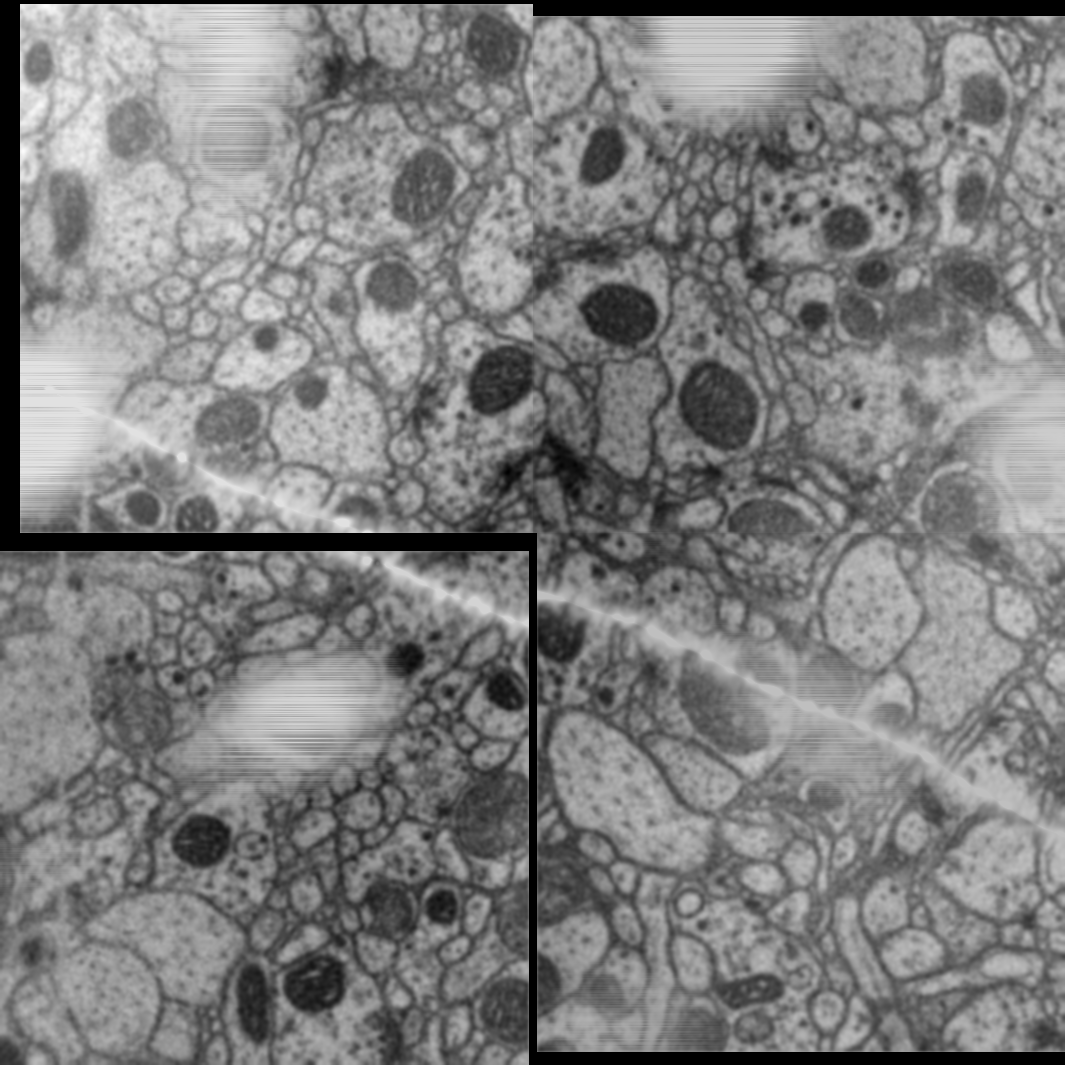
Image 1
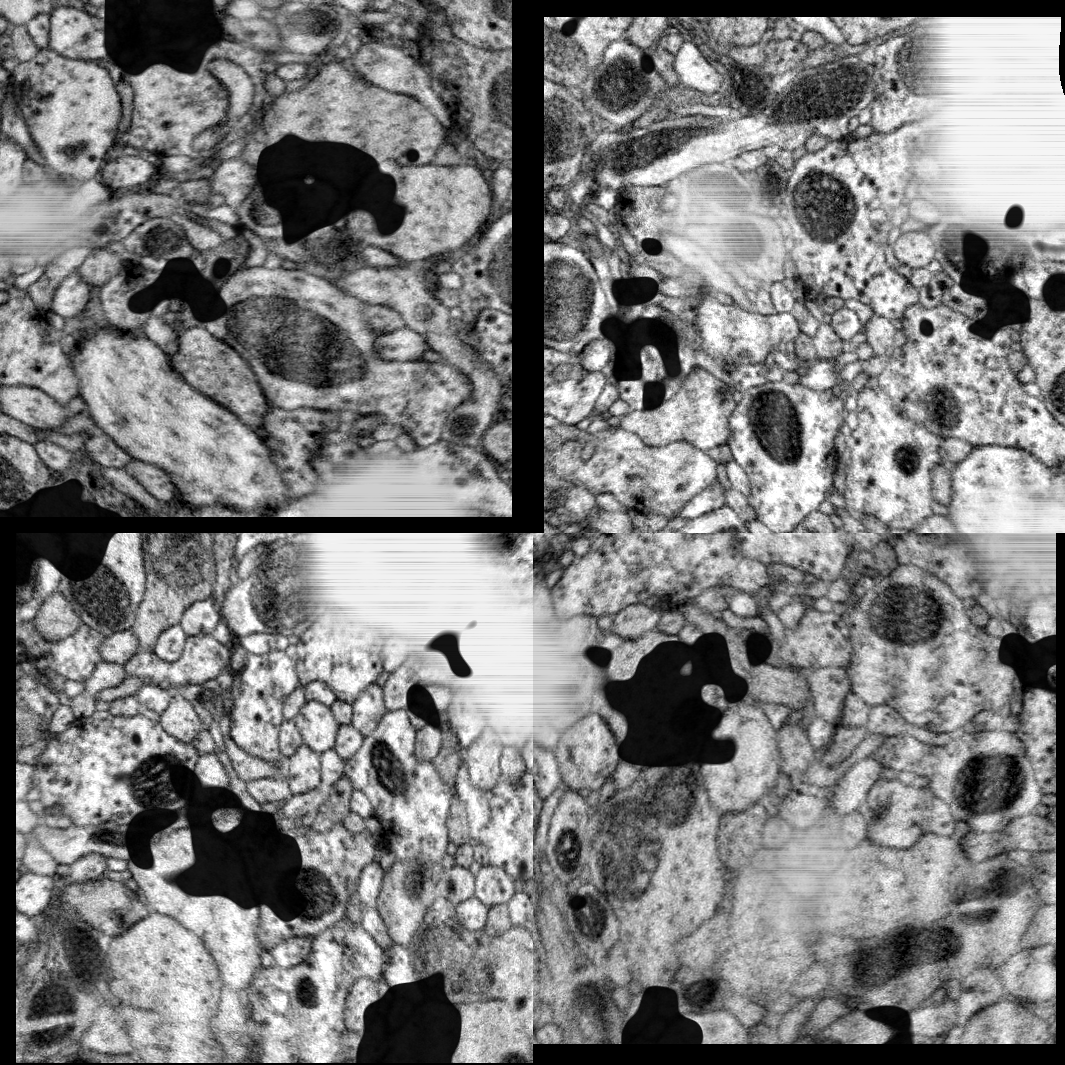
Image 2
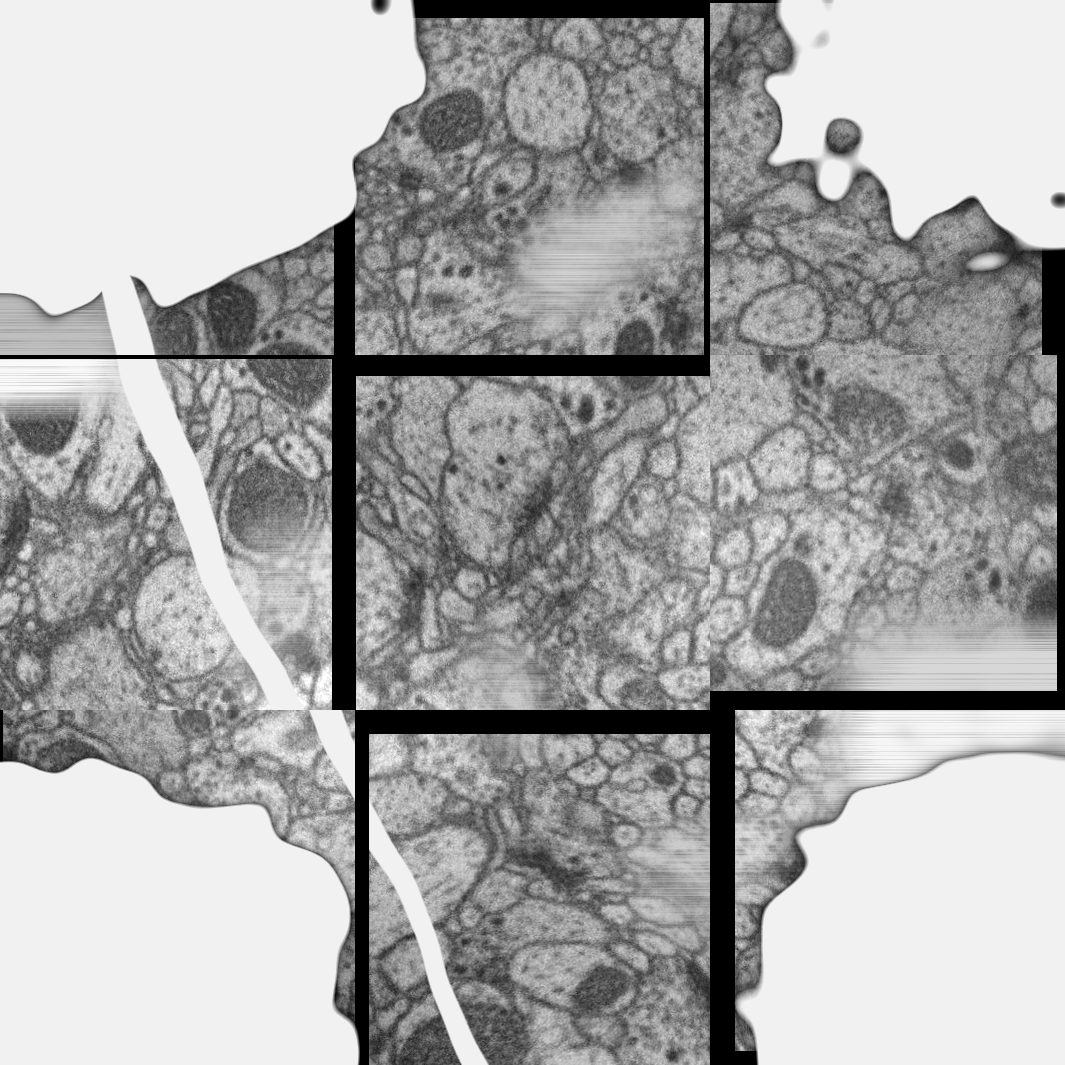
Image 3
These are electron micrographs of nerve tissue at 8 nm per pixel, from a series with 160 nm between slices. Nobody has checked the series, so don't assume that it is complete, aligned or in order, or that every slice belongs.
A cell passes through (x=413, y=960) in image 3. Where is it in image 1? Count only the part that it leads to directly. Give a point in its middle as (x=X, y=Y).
(x=693, y=972)

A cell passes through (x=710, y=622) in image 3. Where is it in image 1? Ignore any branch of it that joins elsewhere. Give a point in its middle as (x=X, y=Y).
(x=301, y=630)

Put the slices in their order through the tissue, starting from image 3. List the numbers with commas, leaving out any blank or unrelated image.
3, 2, 1

